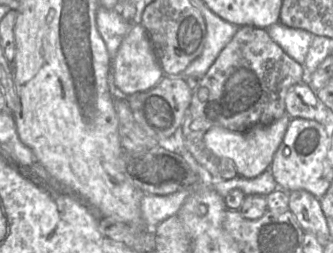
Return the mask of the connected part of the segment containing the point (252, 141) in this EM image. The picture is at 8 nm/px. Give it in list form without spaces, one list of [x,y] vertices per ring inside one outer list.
[[[286,114],[270,125],[254,126],[243,133],[234,133],[223,128],[212,128],[205,134],[204,143],[216,156],[232,160],[238,176],[255,178],[270,168],[274,154],[282,143],[290,119]]]

